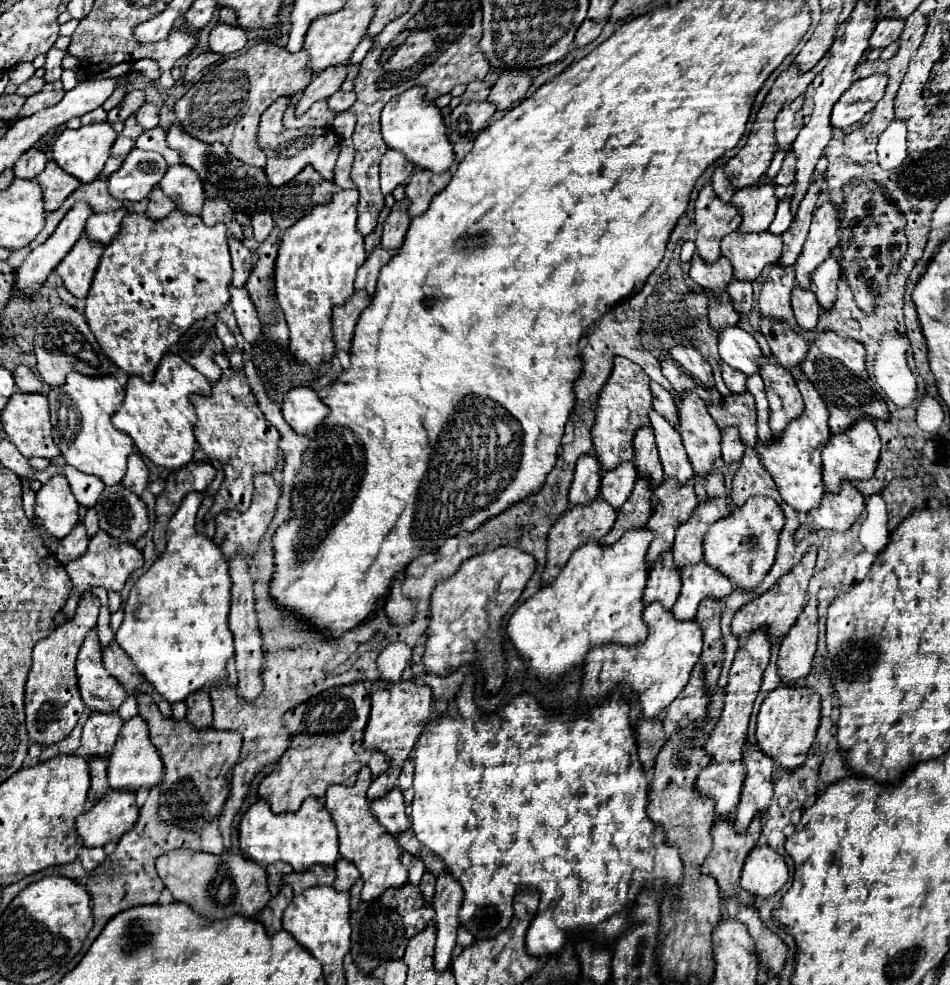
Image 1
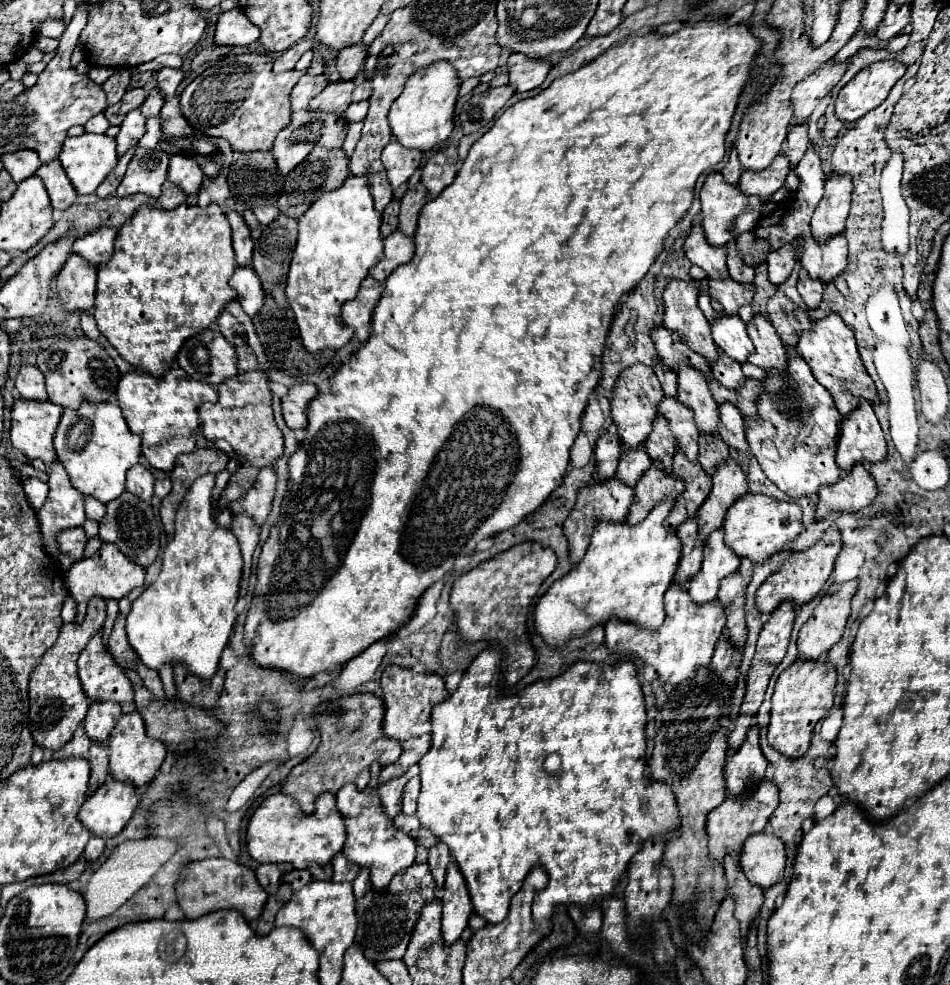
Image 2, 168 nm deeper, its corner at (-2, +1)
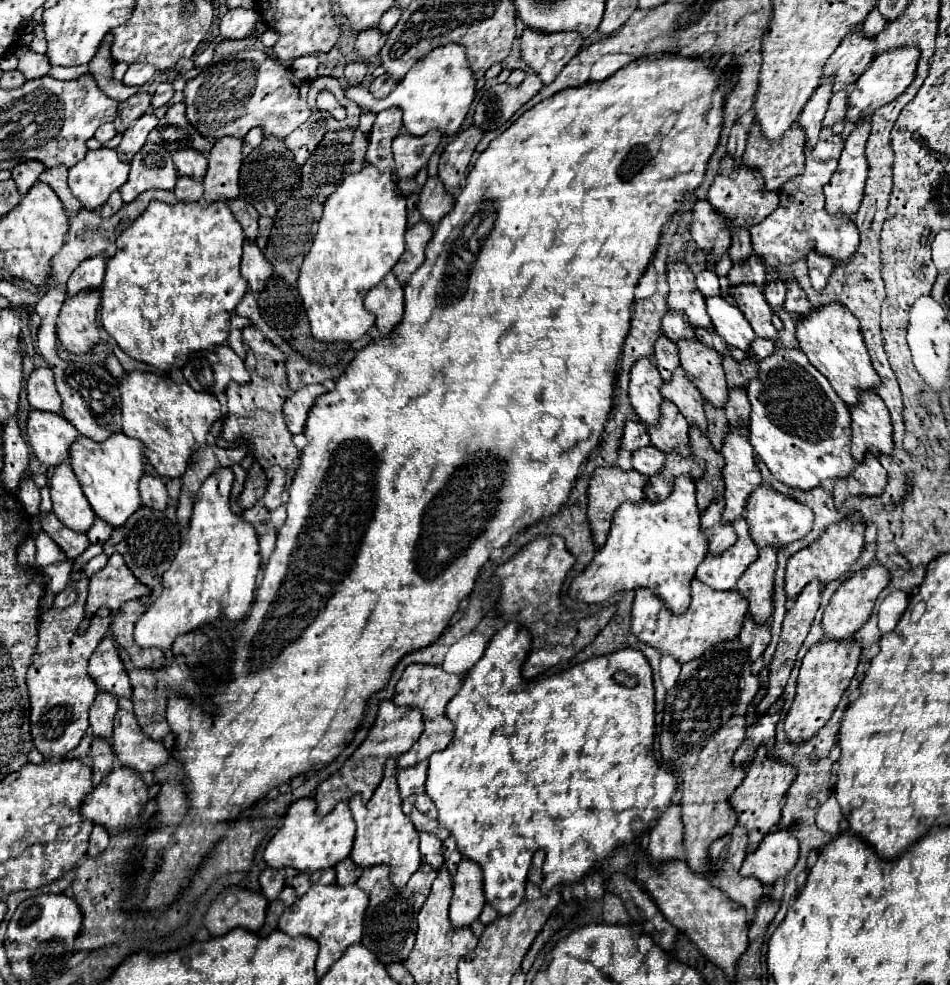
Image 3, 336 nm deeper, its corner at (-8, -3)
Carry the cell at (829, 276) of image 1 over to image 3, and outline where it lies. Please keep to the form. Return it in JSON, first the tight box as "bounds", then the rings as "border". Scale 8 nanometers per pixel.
{"bounds":[749,128,859,268],"border":[[[823,128],[815,148],[805,150],[805,172],[795,180],[789,180],[779,190],[779,208],[771,212],[763,222],[751,226],[749,232],[753,242],[753,254],[759,256],[759,260],[767,268],[793,264],[799,258],[809,256],[809,252],[827,256],[835,264],[843,264],[857,252],[859,232],[853,220],[831,220],[831,216],[823,212],[823,204],[825,204],[823,186],[835,172],[841,150],[843,150],[841,136],[833,134],[829,128]]]}

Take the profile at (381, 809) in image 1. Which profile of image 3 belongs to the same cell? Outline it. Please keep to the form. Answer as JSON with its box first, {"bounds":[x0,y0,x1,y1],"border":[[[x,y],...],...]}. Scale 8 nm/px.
{"bounds":[397,762,427,800],"border":[[[419,762],[419,764],[415,764],[415,768],[399,770],[397,786],[399,786],[401,800],[407,800],[409,796],[413,796],[423,786],[425,776],[427,776],[427,762]]]}

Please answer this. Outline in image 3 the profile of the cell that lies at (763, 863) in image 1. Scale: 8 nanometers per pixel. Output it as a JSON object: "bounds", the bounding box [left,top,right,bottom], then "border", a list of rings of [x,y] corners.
{"bounds":[741,830,799,884],"border":[[[787,830],[769,832],[741,866],[743,876],[755,876],[761,884],[775,884],[797,864],[799,842]]]}

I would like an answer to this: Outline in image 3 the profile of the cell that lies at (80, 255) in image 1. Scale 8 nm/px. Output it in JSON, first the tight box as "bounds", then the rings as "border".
{"bounds":[57,288,101,354],"border":[[[97,288],[83,290],[73,296],[67,294],[57,318],[57,338],[69,352],[83,354],[99,342],[95,322],[99,302],[101,292]]]}

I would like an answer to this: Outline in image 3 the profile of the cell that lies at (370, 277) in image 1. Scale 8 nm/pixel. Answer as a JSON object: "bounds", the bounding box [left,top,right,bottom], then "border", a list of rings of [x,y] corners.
{"bounds":[391,222,433,282],"border":[[[417,222],[413,228],[407,230],[407,234],[405,234],[405,252],[391,270],[401,282],[407,282],[411,278],[411,274],[423,264],[425,246],[431,240],[431,236],[433,236],[431,224],[427,224],[427,222]]]}

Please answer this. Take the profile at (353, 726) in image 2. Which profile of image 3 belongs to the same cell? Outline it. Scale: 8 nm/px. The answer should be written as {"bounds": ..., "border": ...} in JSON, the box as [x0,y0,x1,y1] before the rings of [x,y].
{"bounds":[315,700,423,816],"border":[[[391,700],[387,702],[381,702],[379,704],[379,712],[377,712],[377,720],[375,724],[371,726],[367,738],[363,740],[363,744],[353,752],[351,758],[345,760],[345,764],[337,770],[337,778],[335,774],[329,776],[325,782],[321,782],[315,790],[315,802],[317,802],[317,816],[327,816],[335,804],[339,800],[349,800],[353,794],[361,794],[363,800],[367,802],[375,788],[379,786],[381,782],[381,776],[383,776],[383,768],[385,768],[385,762],[387,758],[397,758],[401,754],[405,754],[421,736],[423,732],[423,720],[421,720],[421,712],[415,708],[401,708],[401,706],[395,706]]]}

